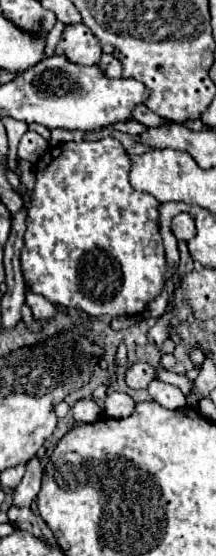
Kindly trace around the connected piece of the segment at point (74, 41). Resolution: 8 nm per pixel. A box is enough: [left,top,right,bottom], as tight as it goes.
[55,24,103,66]

